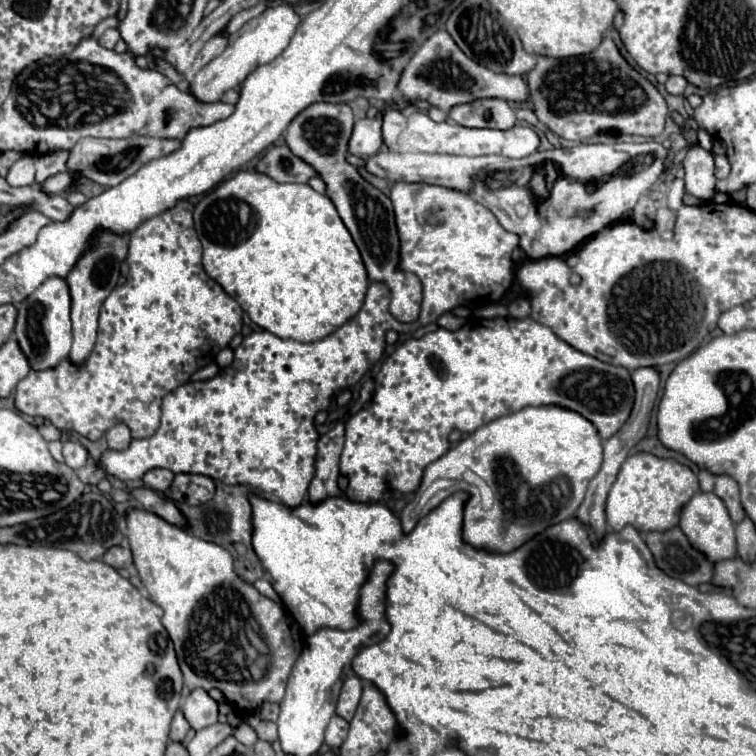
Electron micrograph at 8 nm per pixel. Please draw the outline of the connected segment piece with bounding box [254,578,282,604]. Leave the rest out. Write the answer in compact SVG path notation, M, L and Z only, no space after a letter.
M264 578L256 580L256 582L254 582L254 588L256 588L262 596L266 596L266 598L274 598L278 604L282 604L282 600L278 598L278 594L274 594L274 590L272 590L272 586L270 586L268 580L264 580Z

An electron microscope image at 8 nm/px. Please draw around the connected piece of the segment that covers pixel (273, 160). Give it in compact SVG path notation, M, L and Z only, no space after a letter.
M272 146L258 160L256 170L270 176L276 182L308 182L312 176L318 176L316 170L294 156L288 146Z

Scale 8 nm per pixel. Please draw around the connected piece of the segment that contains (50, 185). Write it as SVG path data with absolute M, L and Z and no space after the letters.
M56 174L52 178L48 178L44 184L42 184L42 190L46 190L48 194L62 194L70 184L74 182L74 174Z

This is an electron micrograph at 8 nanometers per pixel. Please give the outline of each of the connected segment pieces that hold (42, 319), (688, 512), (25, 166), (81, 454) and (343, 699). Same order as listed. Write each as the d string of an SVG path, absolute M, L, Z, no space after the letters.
M50 278L50 282L44 282L38 290L34 290L34 294L30 294L30 298L18 304L14 334L32 370L40 372L54 368L68 356L72 346L70 292L62 278Z
M696 492L694 498L682 508L680 524L682 532L702 550L712 562L718 562L722 558L734 558L736 556L736 536L734 536L734 522L730 520L730 514L724 506L724 502L710 492Z
M22 156L8 172L6 182L10 186L30 186L34 184L34 162L30 156Z
M64 442L64 448L62 448L62 454L64 454L64 462L70 466L70 468L82 468L88 460L88 450L84 444L80 442Z
M354 676L346 678L340 698L338 698L338 704L336 704L336 714L350 722L350 718L354 716L354 710L358 708L360 696L362 696L362 680L354 678Z

